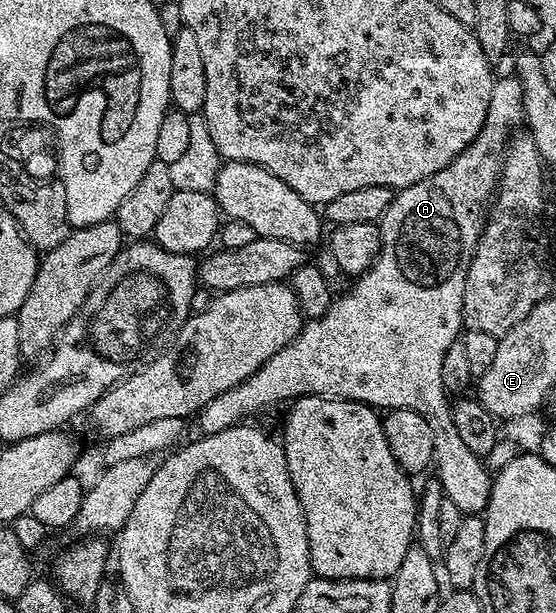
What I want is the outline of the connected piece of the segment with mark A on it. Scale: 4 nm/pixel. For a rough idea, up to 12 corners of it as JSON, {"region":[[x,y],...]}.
{"region":[[515,75],[449,165],[393,196],[372,268],[198,414],[278,401],[413,409],[446,500],[493,474],[458,435],[444,360],[523,120]]}

